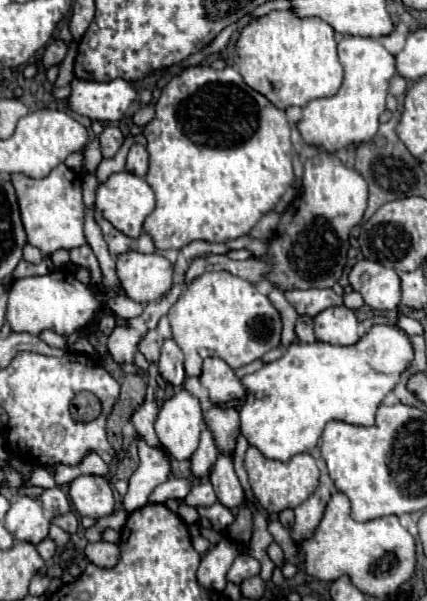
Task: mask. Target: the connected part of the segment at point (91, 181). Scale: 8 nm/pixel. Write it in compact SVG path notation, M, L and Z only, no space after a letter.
M86 175L86 177L84 177L84 183L82 183L82 189L84 189L84 203L86 203L86 205L92 205L92 203L94 203L96 189L98 189L96 177L94 177L94 175Z

